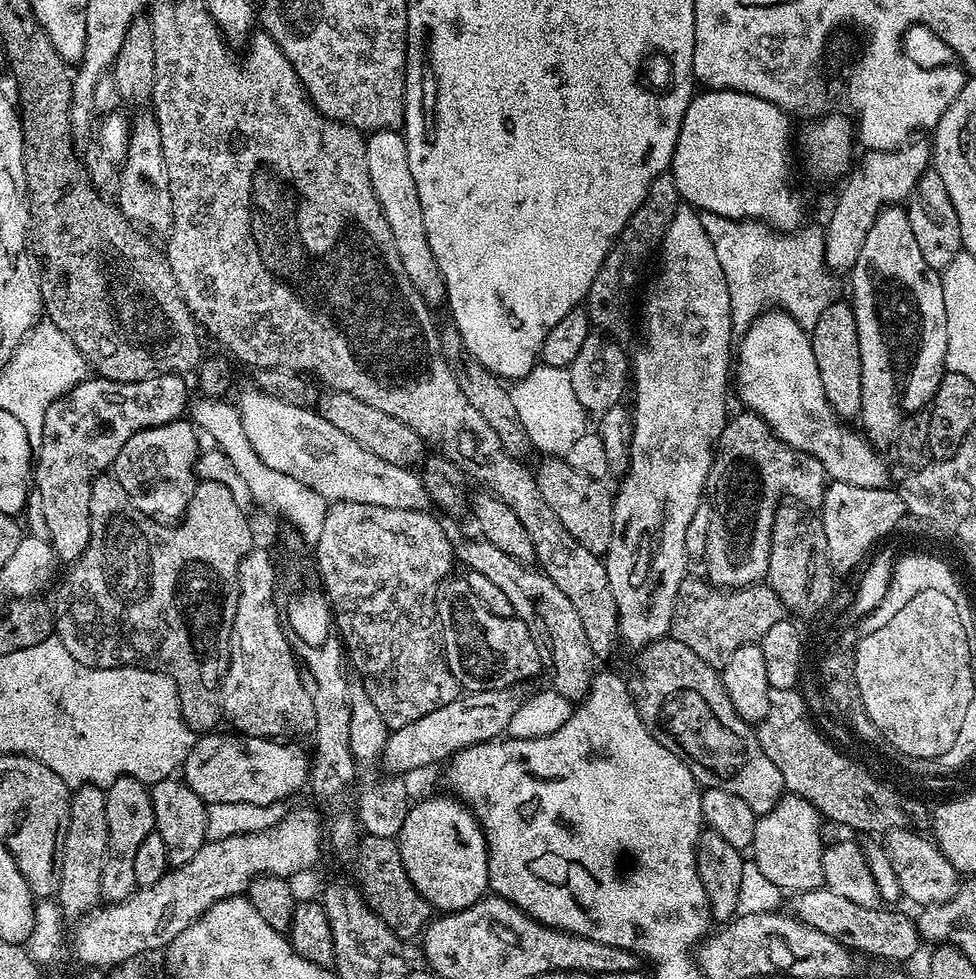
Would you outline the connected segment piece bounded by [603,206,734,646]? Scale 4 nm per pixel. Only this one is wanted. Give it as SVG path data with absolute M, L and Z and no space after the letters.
M681 206L666 230L658 249L660 273L644 304L644 345L630 360L630 380L634 388L636 384L636 412L634 408L630 416L632 445L627 473L612 498L614 526L603 561L616 603L619 639L639 646L669 635L678 586L686 575L686 565L680 560L686 526L690 526L694 510L705 499L716 440L730 419L728 392L730 396L730 371L734 364L730 290L726 274L722 274L724 262L714 254L715 241L710 234L708 237L700 219L697 209Z

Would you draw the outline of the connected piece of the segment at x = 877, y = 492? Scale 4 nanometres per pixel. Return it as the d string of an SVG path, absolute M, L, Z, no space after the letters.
M832 480L829 483L828 487L824 490L824 503L820 505L818 509L818 515L820 521L822 522L822 526L826 530L826 554L830 554L830 566L832 567L833 573L836 574L837 577L844 578L847 572L852 572L861 567L865 563L866 557L883 541L883 536L888 536L891 532L895 533L897 531L896 523L902 516L904 515L904 503L902 502L902 498L900 497L899 491L895 487L889 486L887 488L871 488L870 486L850 486L850 482L838 482L837 480Z

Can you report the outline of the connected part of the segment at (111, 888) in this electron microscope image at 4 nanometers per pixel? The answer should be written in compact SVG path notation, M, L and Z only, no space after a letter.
M132 776L118 778L106 789L106 826L108 827L108 849L106 862L102 866L102 897L109 904L118 904L130 898L136 891L134 882L134 854L138 846L154 831L154 806L149 785Z

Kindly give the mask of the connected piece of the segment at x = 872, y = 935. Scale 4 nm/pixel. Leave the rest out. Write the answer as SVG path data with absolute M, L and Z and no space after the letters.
M826 886L797 892L791 899L792 916L814 930L822 930L822 934L830 934L830 938L834 938L853 953L865 952L866 955L877 956L880 960L908 960L922 947L915 919L904 912L892 912L896 910L891 907L858 906L858 902L842 898L842 894L834 894L834 890Z

